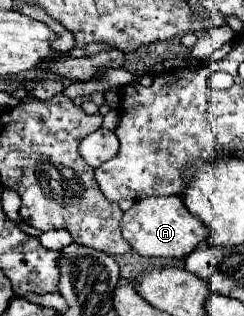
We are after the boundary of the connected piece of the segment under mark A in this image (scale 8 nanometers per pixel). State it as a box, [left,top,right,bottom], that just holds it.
[121,197,209,259]

